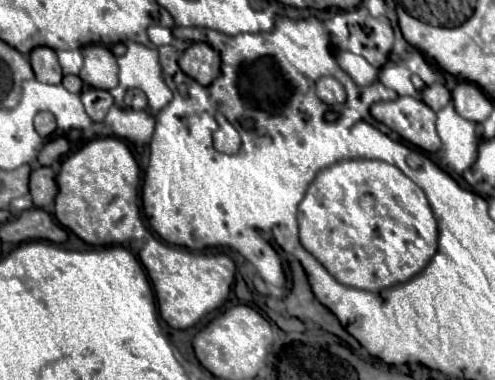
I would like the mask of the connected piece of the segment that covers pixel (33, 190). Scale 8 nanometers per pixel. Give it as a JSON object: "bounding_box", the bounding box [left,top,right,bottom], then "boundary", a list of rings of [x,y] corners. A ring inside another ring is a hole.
{"bounding_box":[30,167,56,207],"boundary":[[[36,167],[30,173],[30,195],[36,207],[46,207],[56,197],[54,171],[50,167]]]}

